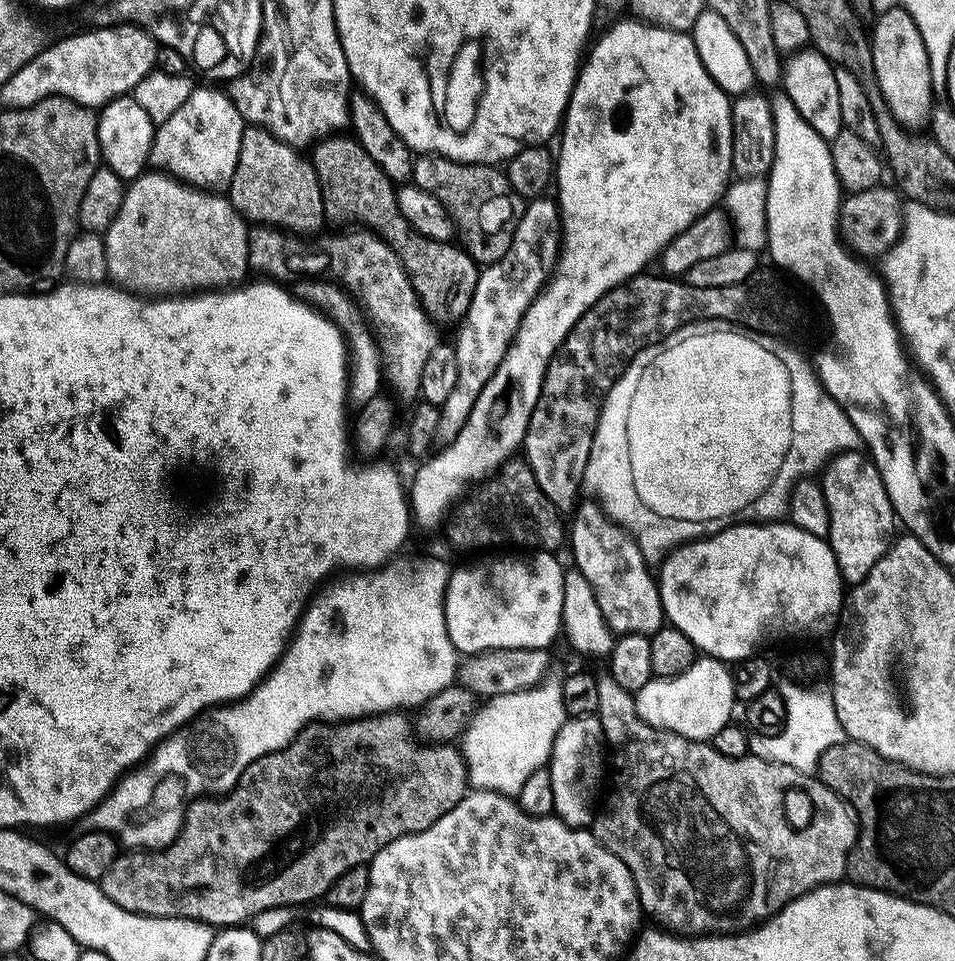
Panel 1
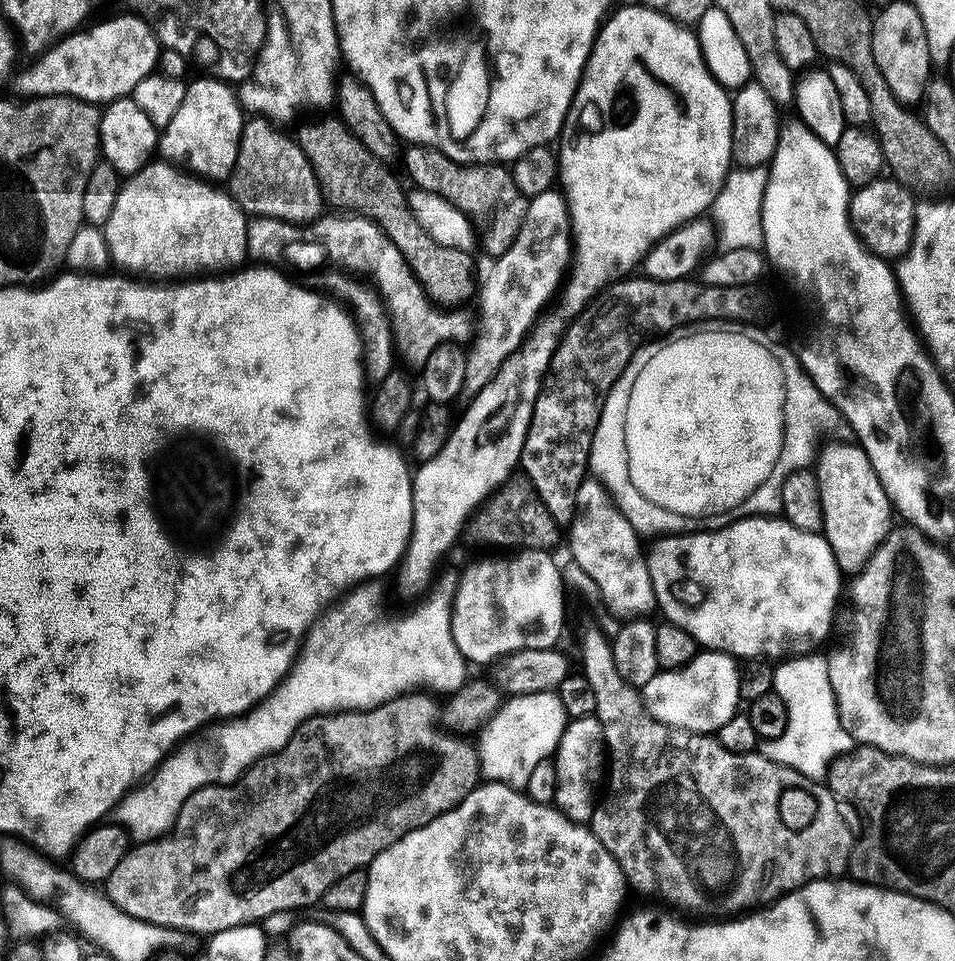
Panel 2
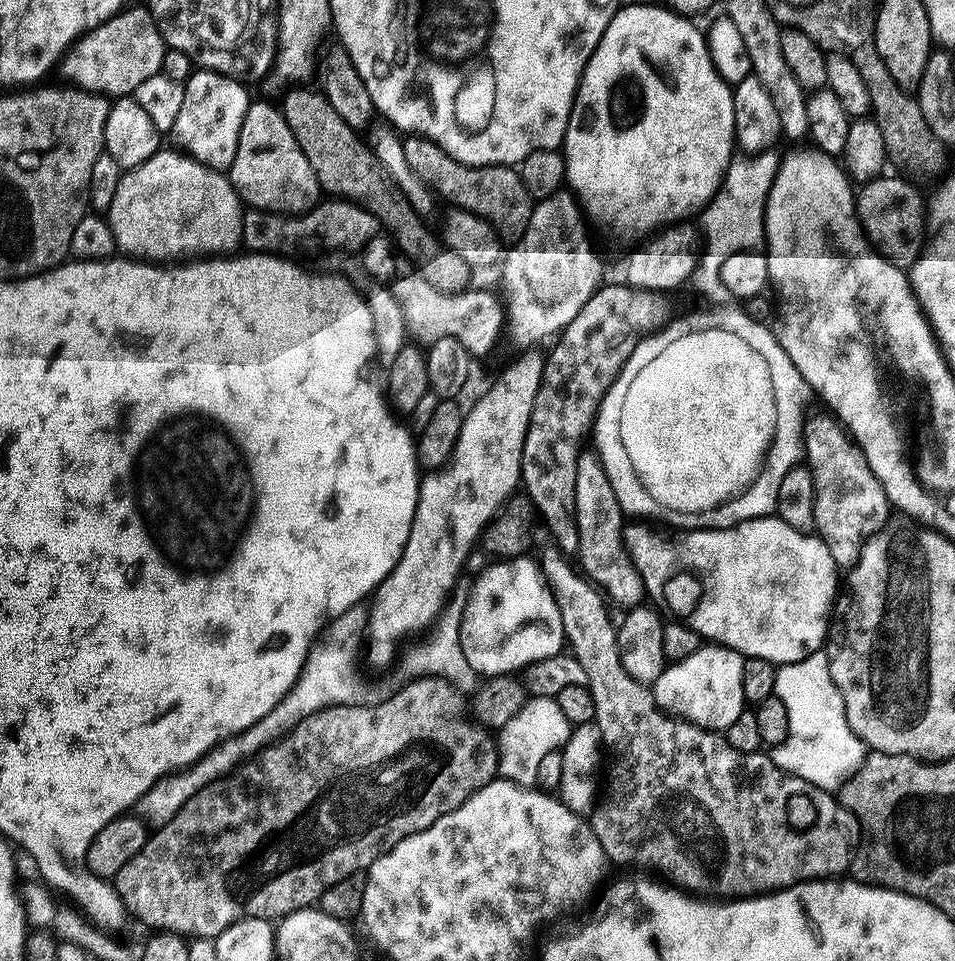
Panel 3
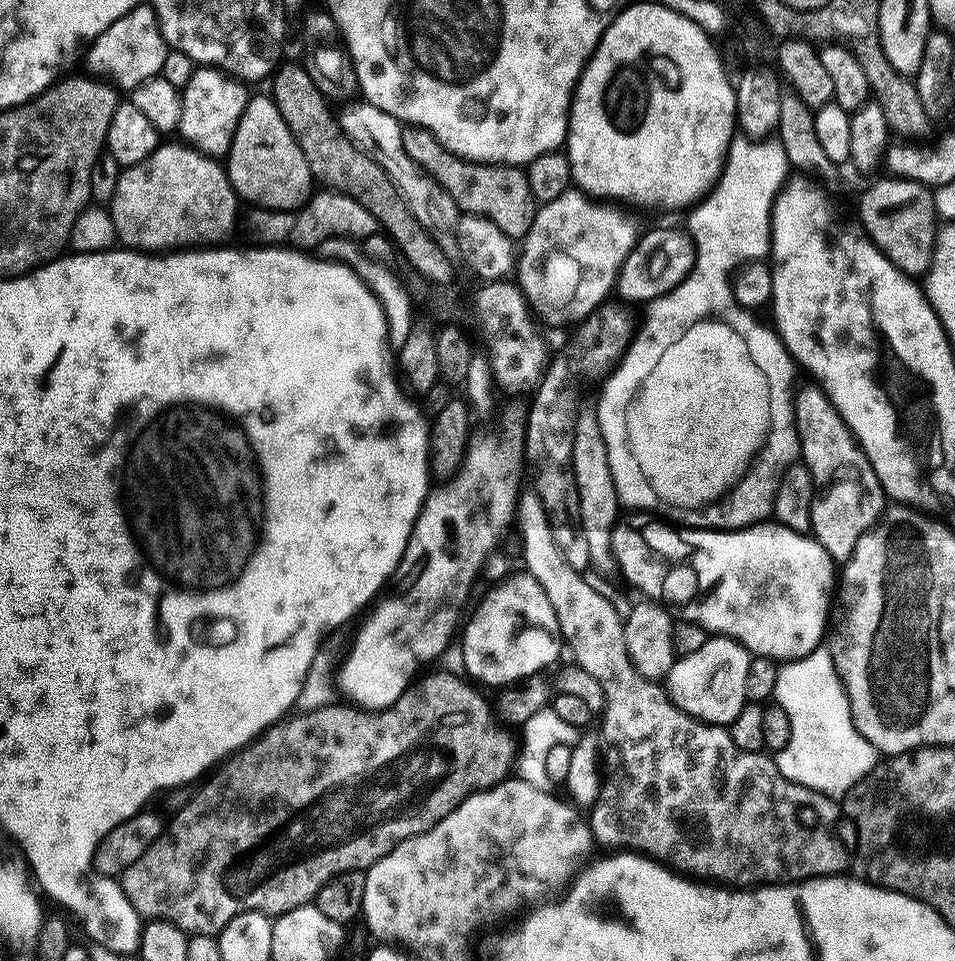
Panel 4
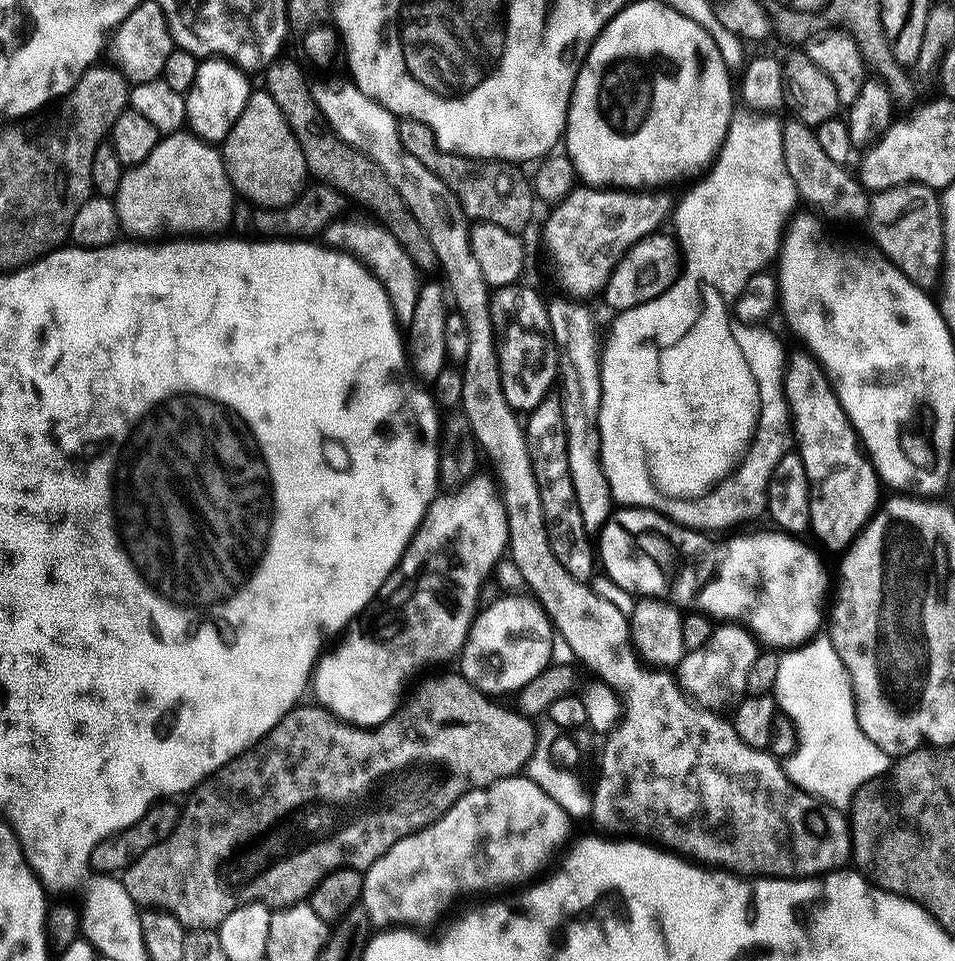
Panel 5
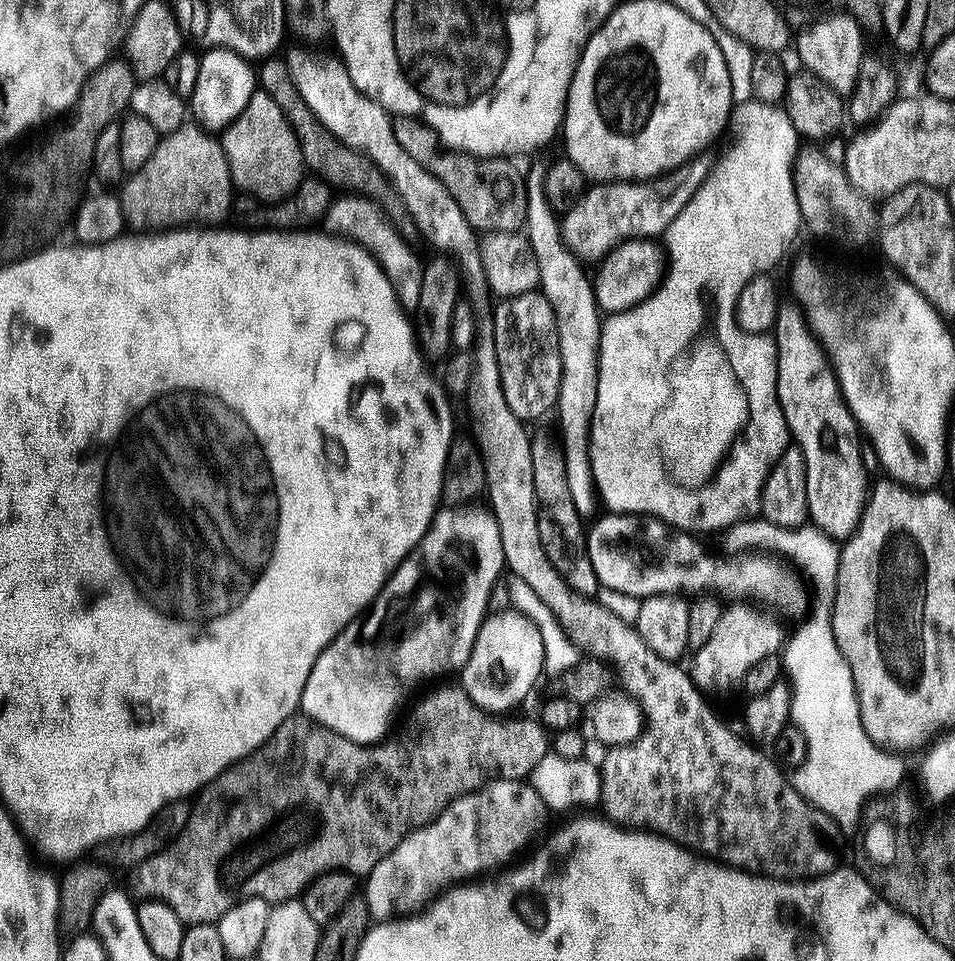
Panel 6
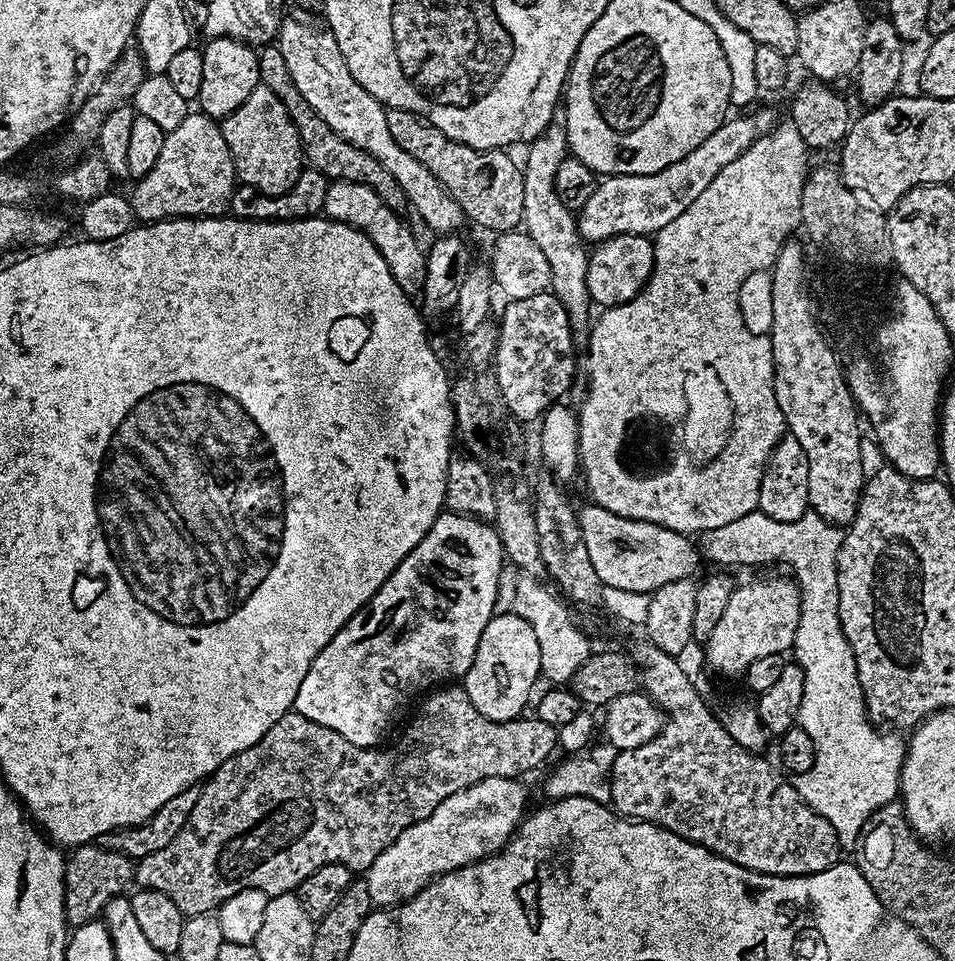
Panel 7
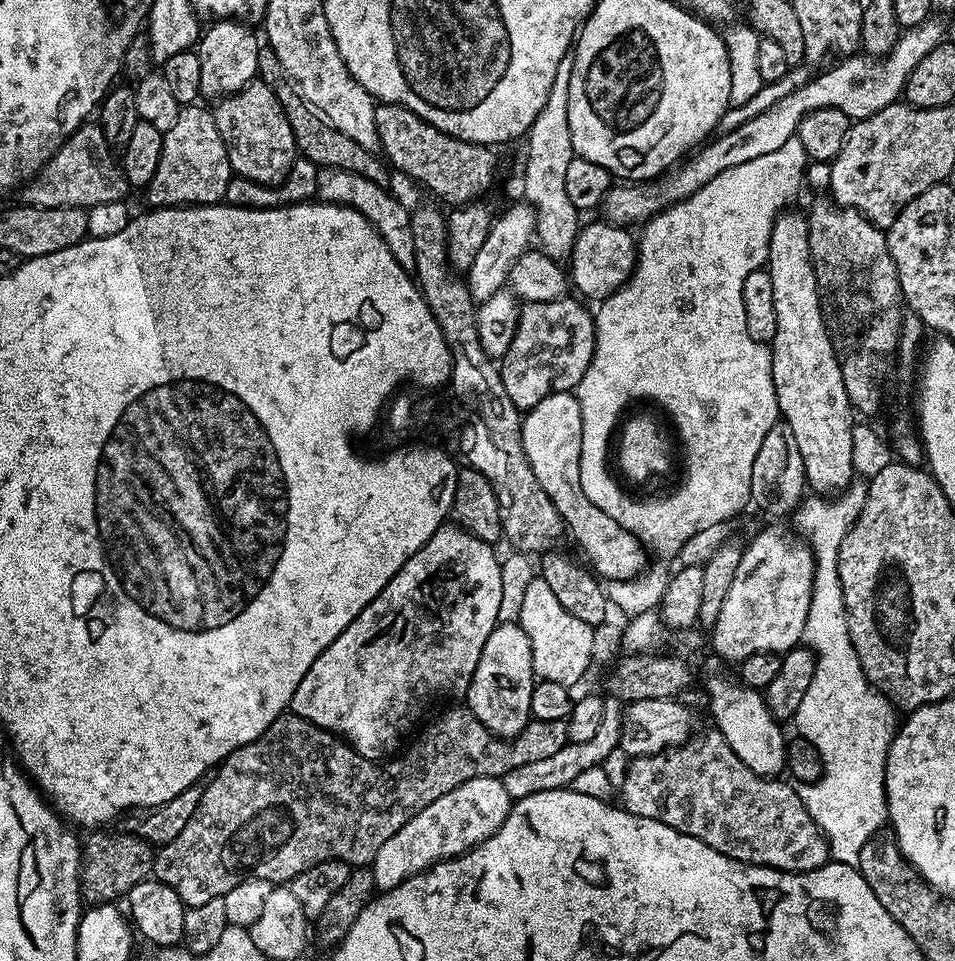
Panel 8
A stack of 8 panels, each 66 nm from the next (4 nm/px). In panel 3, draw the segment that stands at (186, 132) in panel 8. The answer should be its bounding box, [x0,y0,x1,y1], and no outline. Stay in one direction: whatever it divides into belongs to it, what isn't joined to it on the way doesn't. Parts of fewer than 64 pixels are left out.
[106,150,244,262]

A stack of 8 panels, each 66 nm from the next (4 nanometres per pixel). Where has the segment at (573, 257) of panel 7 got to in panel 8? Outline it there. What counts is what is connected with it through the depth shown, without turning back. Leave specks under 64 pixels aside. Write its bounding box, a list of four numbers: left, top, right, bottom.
[523,55,582,262]

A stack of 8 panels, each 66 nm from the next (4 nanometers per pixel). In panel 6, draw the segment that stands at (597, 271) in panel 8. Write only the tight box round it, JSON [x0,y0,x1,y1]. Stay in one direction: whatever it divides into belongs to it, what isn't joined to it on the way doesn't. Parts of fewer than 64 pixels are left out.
[594,238,666,313]

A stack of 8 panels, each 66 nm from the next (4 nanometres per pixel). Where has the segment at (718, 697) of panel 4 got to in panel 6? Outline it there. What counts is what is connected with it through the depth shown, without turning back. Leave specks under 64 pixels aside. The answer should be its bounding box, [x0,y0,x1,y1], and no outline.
[690,604,782,694]

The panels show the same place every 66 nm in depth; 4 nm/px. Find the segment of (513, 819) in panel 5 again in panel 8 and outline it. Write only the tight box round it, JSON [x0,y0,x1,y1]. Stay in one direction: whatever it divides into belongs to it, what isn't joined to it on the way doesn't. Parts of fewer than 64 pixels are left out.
[370,776,513,893]

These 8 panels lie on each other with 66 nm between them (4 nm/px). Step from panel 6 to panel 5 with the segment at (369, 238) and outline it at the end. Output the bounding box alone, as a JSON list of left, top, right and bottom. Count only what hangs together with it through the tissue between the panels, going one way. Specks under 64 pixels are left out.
[323,222,421,325]

